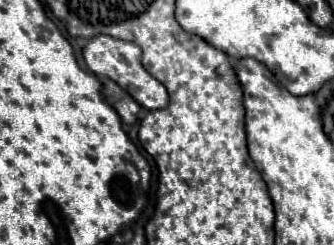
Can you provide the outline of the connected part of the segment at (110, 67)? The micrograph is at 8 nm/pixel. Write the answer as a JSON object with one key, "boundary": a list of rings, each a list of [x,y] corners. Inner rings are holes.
{"boundary":[[[97,35],[93,39],[89,39],[89,43],[83,49],[83,57],[85,63],[89,67],[91,73],[99,75],[99,77],[109,77],[113,79],[121,89],[125,89],[141,107],[155,111],[155,109],[163,109],[169,103],[169,95],[167,89],[155,79],[151,77],[143,65],[141,65],[141,49],[135,43],[127,43],[109,35]]]}

